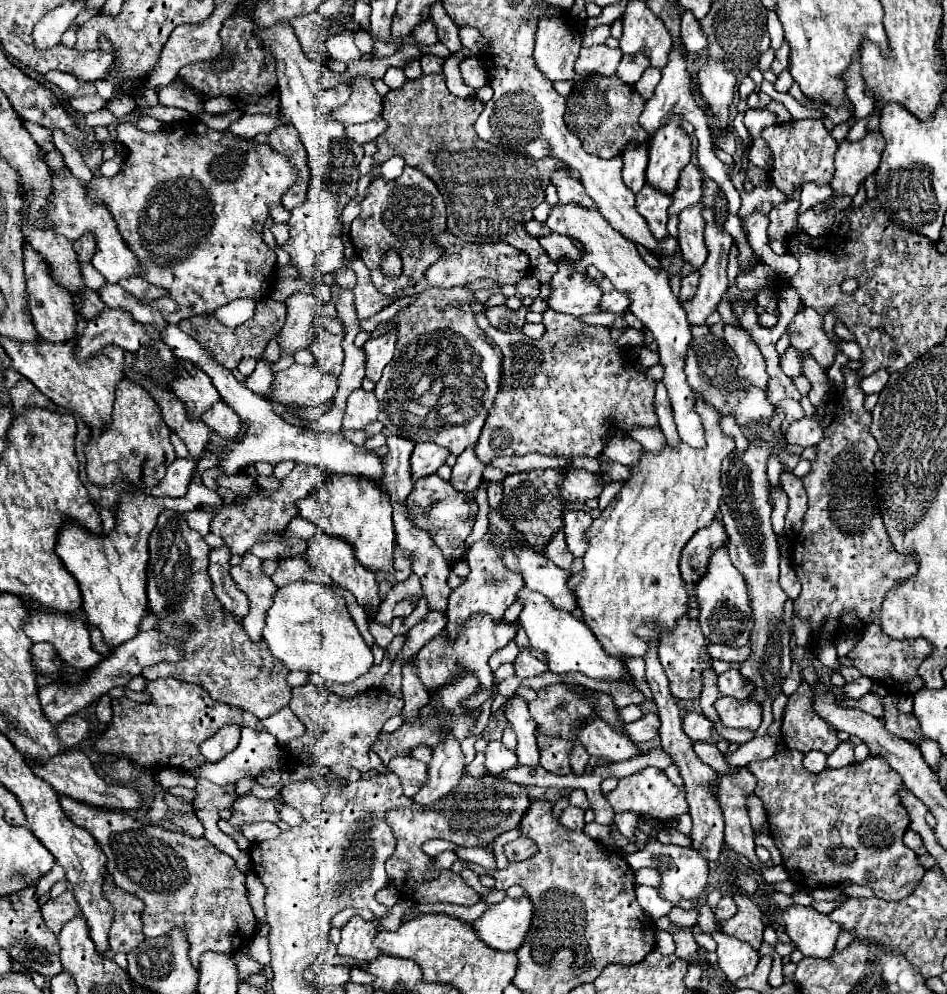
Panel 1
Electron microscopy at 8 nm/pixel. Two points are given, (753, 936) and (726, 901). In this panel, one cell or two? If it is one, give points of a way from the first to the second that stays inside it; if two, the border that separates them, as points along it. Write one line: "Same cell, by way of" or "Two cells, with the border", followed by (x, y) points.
Two cells, with the border (718, 922), (729, 920), (729, 918), (733, 918), (734, 915), (737, 915), (737, 905), (733, 900), (731, 892)

